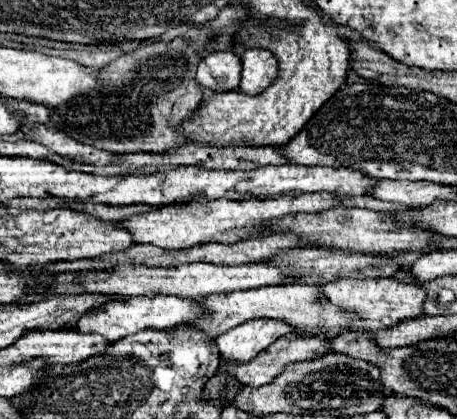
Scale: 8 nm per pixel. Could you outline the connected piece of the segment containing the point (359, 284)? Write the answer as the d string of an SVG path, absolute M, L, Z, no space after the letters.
M339 278L335 282L321 286L319 296L323 296L323 300L327 302L333 302L335 306L351 308L351 312L355 312L355 324L351 324L349 330L391 328L401 320L423 316L421 306L425 302L425 292L419 284L401 284L395 278L377 278L377 280Z

